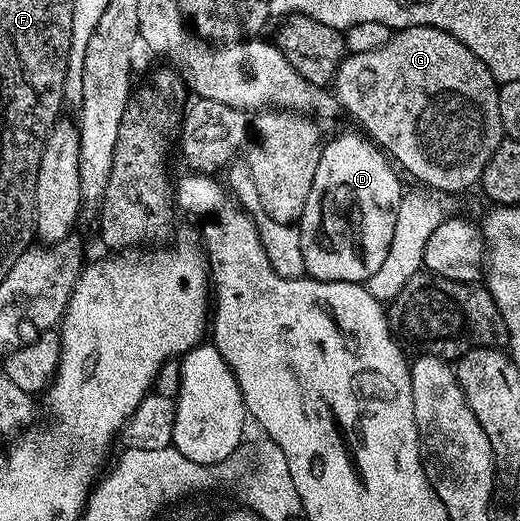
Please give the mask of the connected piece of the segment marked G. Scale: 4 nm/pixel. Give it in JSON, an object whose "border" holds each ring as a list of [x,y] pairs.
{"border":[[[409,26],[391,33],[388,44],[384,44],[384,48],[376,48],[372,52],[360,52],[359,54],[347,53],[334,77],[332,93],[337,98],[339,107],[345,113],[347,110],[363,126],[362,130],[369,136],[369,139],[375,145],[381,146],[403,171],[406,169],[412,177],[426,185],[423,187],[429,188],[431,191],[443,190],[446,194],[458,194],[461,190],[472,189],[473,186],[475,189],[481,183],[484,168],[488,164],[488,160],[492,160],[492,152],[496,152],[496,148],[503,140],[504,135],[500,124],[500,100],[498,99],[499,85],[499,82],[492,76],[492,72],[488,72],[484,60],[480,60],[480,56],[476,56],[468,48],[464,48],[464,44],[460,44],[460,40],[456,40],[456,36],[435,26]]]}

